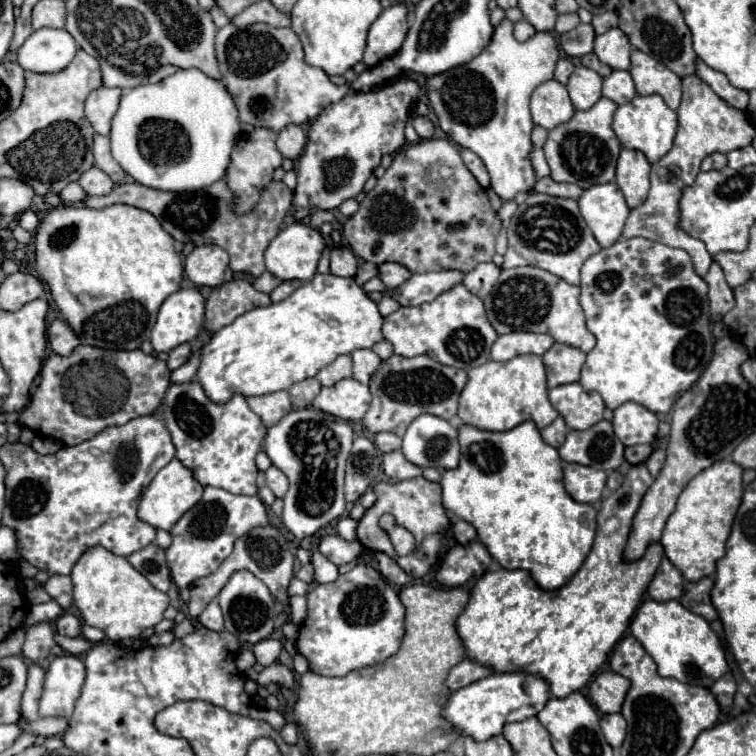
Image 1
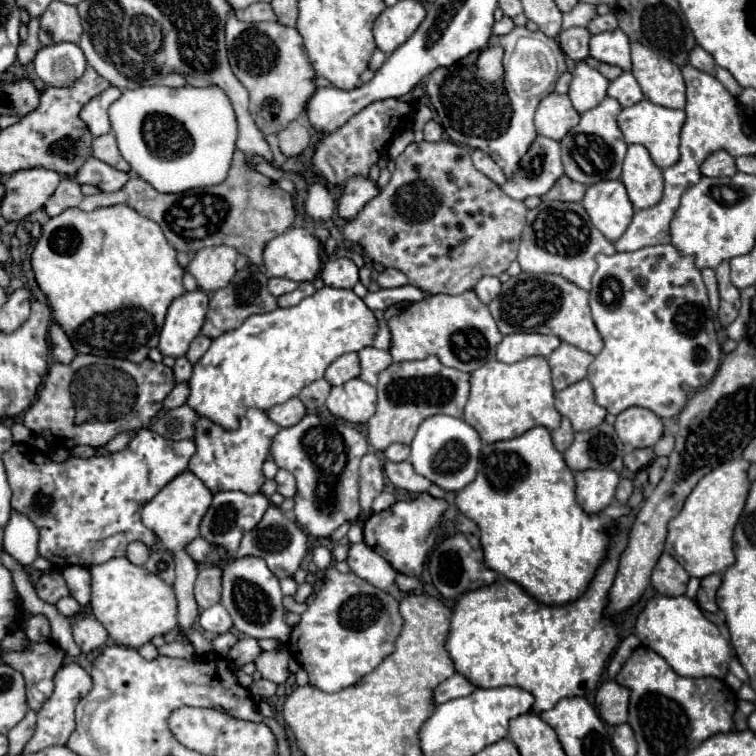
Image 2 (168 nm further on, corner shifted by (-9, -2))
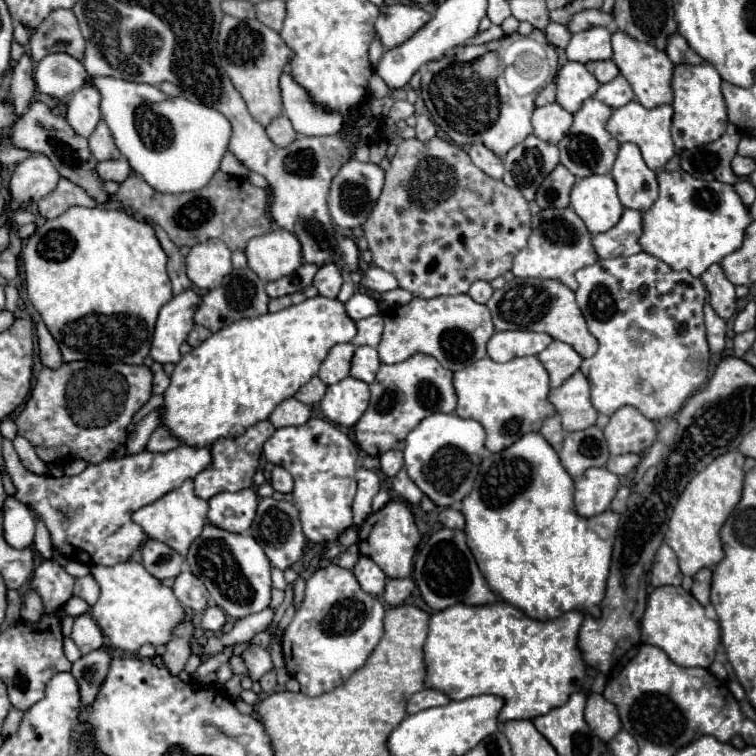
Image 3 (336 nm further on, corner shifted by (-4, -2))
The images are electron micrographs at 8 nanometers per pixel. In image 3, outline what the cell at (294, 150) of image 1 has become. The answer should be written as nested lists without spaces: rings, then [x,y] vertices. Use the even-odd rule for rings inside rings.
[[[279,115],[275,121],[271,121],[271,125],[267,125],[267,135],[277,147],[287,147],[299,137],[285,115]]]

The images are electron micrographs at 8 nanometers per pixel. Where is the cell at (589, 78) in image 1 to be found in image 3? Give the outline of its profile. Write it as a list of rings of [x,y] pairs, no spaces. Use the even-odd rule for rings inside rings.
[[[569,61],[557,73],[557,103],[569,113],[577,113],[583,101],[597,93],[599,85],[601,83],[585,69],[583,63]]]

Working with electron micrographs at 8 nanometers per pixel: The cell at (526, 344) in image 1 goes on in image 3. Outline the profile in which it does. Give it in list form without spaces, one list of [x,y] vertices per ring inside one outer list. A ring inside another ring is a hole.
[[[497,331],[487,343],[487,355],[493,361],[505,363],[513,357],[539,355],[553,339],[547,333],[533,331]]]

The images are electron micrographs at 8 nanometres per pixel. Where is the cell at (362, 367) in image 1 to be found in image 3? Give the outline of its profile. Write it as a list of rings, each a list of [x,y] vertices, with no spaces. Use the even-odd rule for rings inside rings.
[[[357,347],[353,361],[351,361],[351,377],[361,379],[365,383],[371,383],[375,379],[375,373],[379,371],[379,353],[373,347]]]

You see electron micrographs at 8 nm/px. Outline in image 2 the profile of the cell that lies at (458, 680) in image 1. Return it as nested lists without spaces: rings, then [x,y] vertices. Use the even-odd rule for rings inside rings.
[[[454,673],[450,679],[442,681],[436,689],[434,689],[434,695],[432,695],[432,701],[434,705],[440,705],[440,703],[446,703],[450,699],[458,699],[458,697],[466,697],[474,691],[476,687],[462,675]]]

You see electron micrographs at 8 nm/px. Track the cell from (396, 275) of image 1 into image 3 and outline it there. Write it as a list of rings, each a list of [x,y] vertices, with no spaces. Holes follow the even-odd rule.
[[[369,267],[365,273],[363,273],[363,279],[361,279],[361,285],[369,291],[375,291],[375,293],[383,293],[383,291],[391,291],[391,289],[397,289],[397,279],[389,273],[389,271],[383,271],[379,267]]]

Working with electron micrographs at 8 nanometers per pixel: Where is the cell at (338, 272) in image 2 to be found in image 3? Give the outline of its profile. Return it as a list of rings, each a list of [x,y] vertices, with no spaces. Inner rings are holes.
[[[325,263],[317,269],[313,285],[317,291],[325,297],[337,297],[341,285],[343,285],[343,271],[335,263]]]

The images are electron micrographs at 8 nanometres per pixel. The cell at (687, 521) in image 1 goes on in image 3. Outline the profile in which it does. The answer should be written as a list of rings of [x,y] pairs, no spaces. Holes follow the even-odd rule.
[[[739,451],[725,453],[723,457],[717,457],[711,465],[707,465],[707,469],[697,473],[681,493],[677,507],[669,519],[665,543],[675,551],[683,575],[693,577],[699,569],[713,569],[725,557],[719,531],[733,507],[739,503],[745,477],[743,463],[745,457]]]

